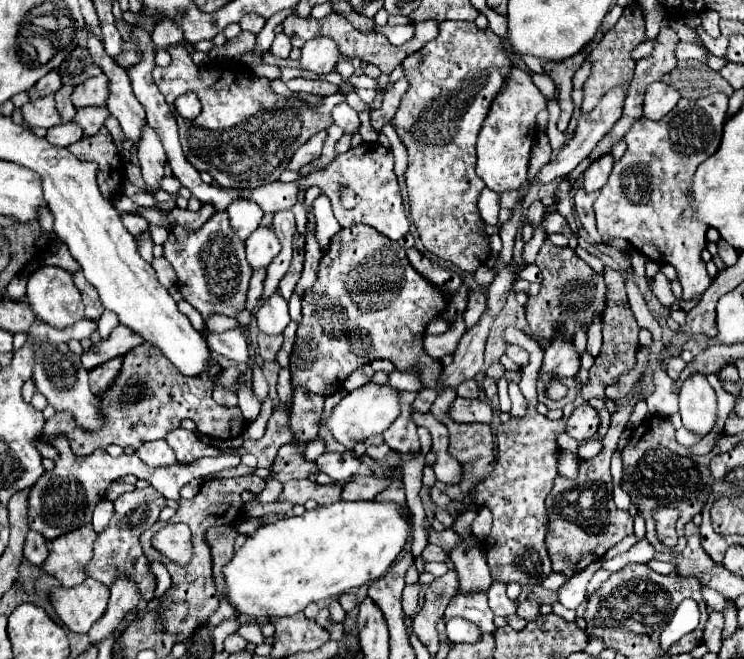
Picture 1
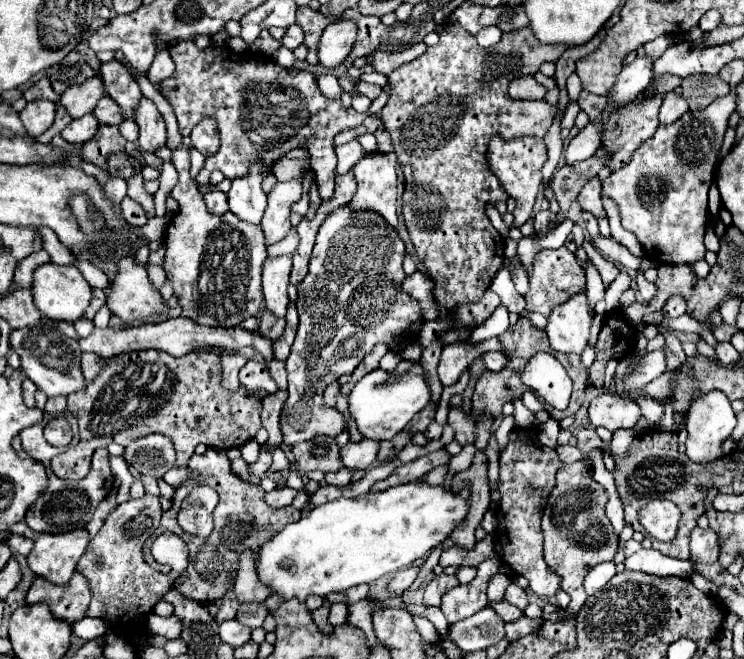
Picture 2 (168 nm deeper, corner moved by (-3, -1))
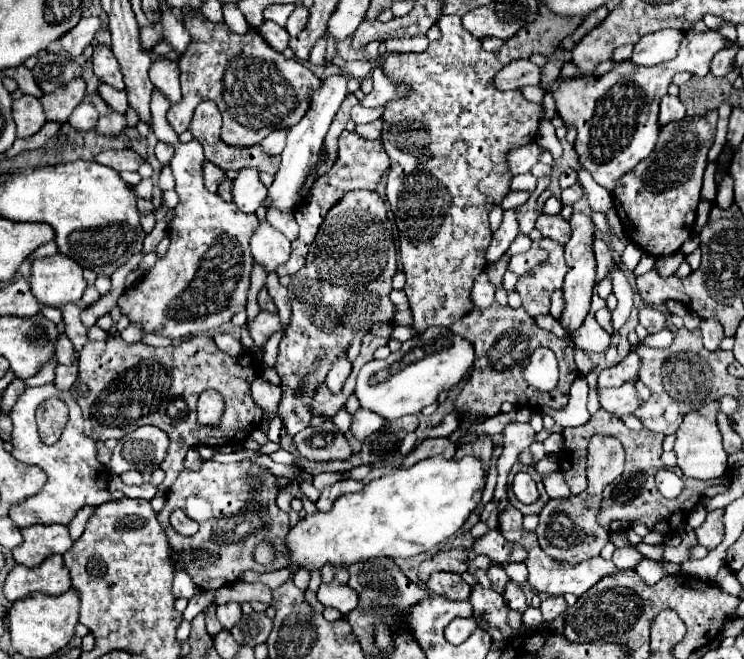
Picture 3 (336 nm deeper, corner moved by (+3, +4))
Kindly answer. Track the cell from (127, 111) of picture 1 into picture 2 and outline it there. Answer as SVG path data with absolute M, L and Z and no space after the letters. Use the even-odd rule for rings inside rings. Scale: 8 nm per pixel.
M120 60L104 62L100 66L100 78L108 96L120 106L124 120L134 120L134 110L140 104L142 92L130 70Z

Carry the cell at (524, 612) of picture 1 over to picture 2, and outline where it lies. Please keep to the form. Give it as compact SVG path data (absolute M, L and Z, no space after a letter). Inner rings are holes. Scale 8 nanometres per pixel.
M510 584L510 586L508 586L508 590L506 590L506 600L508 600L510 604L518 606L520 610L524 610L524 608L528 606L528 596L526 596L526 592L524 592L518 584Z

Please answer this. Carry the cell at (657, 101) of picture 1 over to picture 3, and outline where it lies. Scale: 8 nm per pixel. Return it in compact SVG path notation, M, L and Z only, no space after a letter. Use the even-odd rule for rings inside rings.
M662 97L660 103L660 125L668 125L672 121L680 121L686 117L686 107L682 105L682 101L678 97Z

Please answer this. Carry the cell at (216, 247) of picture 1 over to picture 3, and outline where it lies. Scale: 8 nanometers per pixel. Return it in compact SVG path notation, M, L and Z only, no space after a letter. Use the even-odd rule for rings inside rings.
M154 89L154 133L160 141L176 147L170 169L176 179L180 203L174 209L176 215L170 229L170 249L166 257L158 259L132 289L126 289L120 295L118 307L130 323L138 323L142 327L142 333L158 333L176 341L208 333L228 323L234 313L244 309L252 271L250 235L258 227L258 217L254 213L248 215L238 211L234 203L218 199L218 195L204 187L204 149L198 141L196 145L182 145L178 141L178 135L166 121L168 109L168 99Z

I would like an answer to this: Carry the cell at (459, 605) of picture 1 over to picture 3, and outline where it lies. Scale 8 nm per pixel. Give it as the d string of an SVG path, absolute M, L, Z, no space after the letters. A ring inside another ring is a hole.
M434 571L426 587L436 595L446 595L448 599L468 599L470 597L470 585L464 583L458 573L450 573L450 571Z

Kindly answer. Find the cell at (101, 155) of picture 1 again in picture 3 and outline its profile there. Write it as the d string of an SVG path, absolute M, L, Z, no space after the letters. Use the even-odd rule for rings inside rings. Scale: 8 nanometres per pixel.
M98 91L94 95L90 95L90 101L98 109L98 113L100 113L96 131L100 131L104 135L120 135L126 129L126 115L114 111L112 107L108 107L104 103L104 99L98 95Z

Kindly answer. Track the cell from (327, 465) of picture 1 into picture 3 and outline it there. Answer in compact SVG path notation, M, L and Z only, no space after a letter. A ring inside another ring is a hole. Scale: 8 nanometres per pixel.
M358 409L354 413L354 419L352 419L352 433L356 439L364 441L368 439L374 431L378 431L382 425L384 425L384 417L370 411L370 409Z

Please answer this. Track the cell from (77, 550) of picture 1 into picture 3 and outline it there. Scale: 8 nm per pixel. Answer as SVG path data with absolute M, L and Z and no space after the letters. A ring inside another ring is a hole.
M30 525L22 529L24 543L12 549L16 563L26 567L40 565L52 553L66 553L72 539L64 525Z

